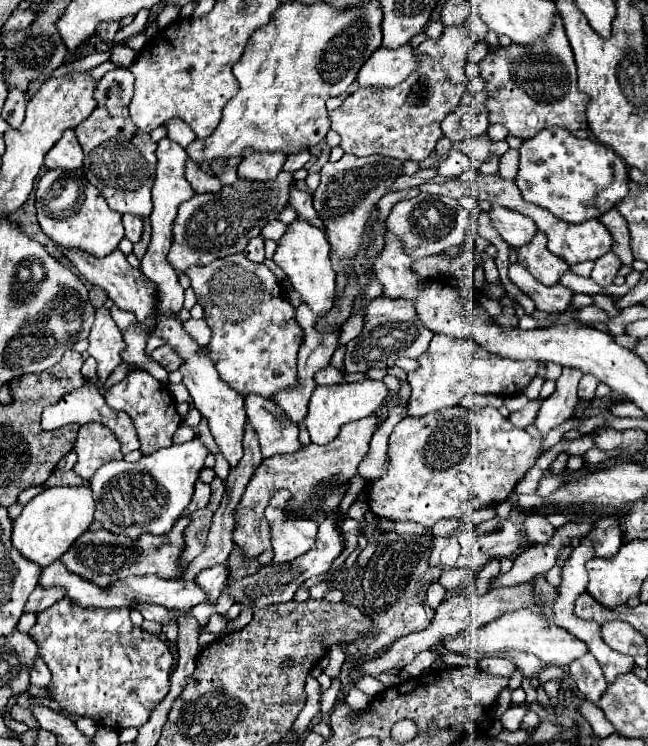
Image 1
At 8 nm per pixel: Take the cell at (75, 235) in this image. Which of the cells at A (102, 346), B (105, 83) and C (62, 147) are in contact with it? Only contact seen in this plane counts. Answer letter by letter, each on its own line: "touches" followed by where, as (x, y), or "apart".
A: apart
B: touches (101, 192)
C: touches (65, 169)

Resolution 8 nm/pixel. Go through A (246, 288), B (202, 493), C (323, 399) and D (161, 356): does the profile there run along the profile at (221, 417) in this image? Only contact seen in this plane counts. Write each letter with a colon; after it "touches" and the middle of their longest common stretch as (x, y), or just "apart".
A: touches (222, 380)
B: apart
C: apart
D: touches (178, 353)

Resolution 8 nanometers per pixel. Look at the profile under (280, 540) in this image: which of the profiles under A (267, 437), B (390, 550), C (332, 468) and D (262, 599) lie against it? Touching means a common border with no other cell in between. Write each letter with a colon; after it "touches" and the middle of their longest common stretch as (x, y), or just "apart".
A: apart
B: apart
C: touches (286, 509)
D: touches (303, 553)

